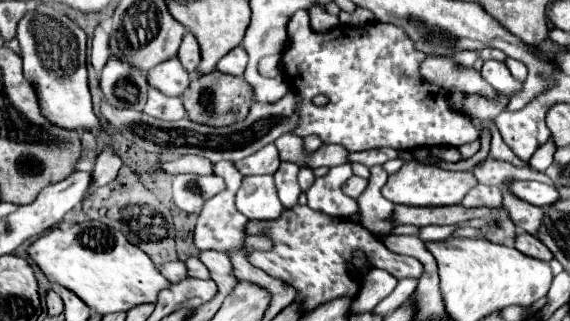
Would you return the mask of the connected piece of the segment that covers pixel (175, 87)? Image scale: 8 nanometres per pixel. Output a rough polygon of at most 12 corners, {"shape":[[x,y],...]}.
{"shape":[[178,58],[154,66],[146,74],[152,88],[166,96],[182,96],[190,74]]}

